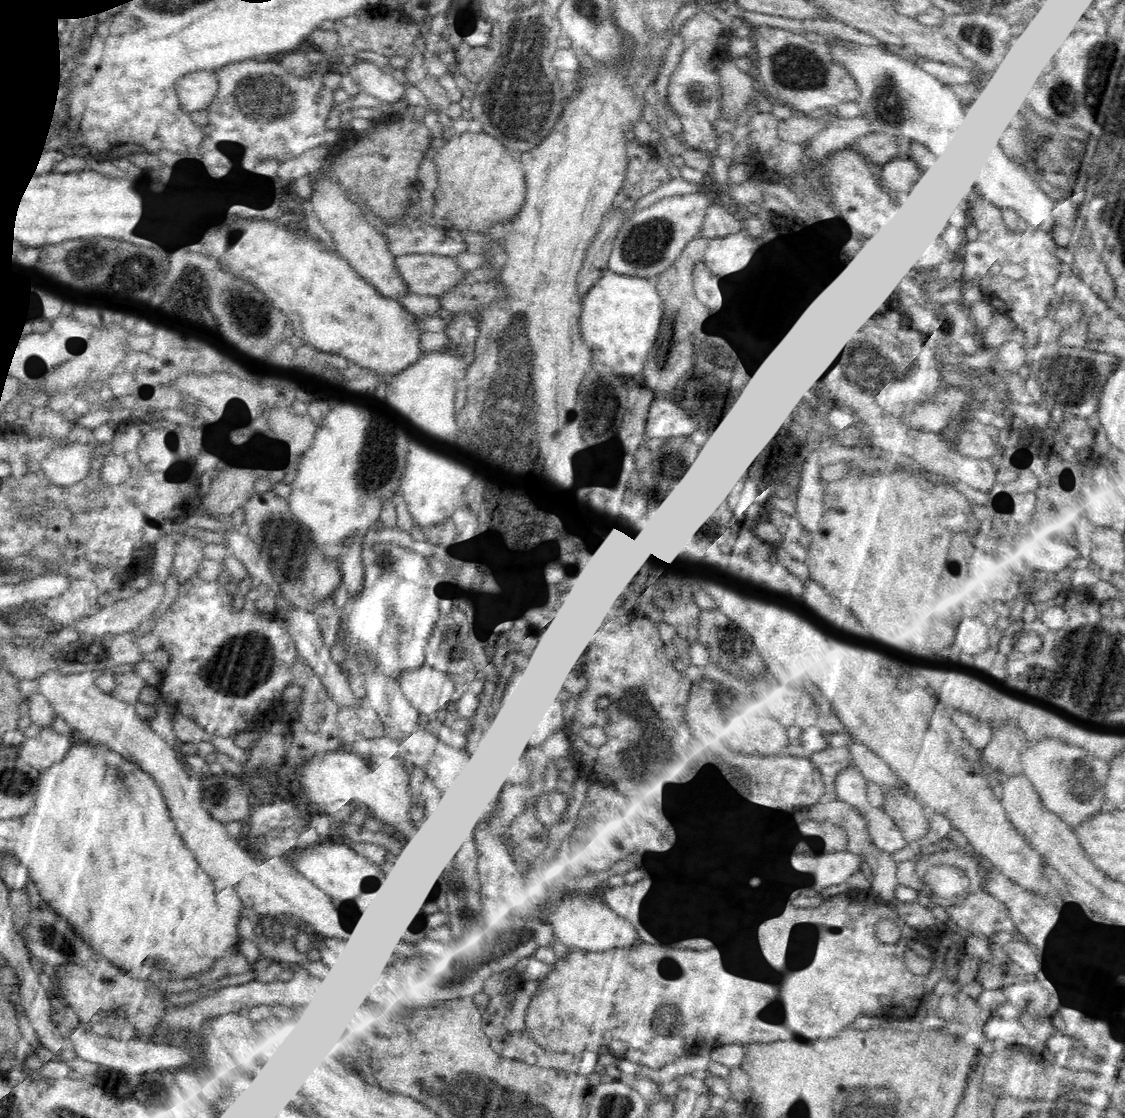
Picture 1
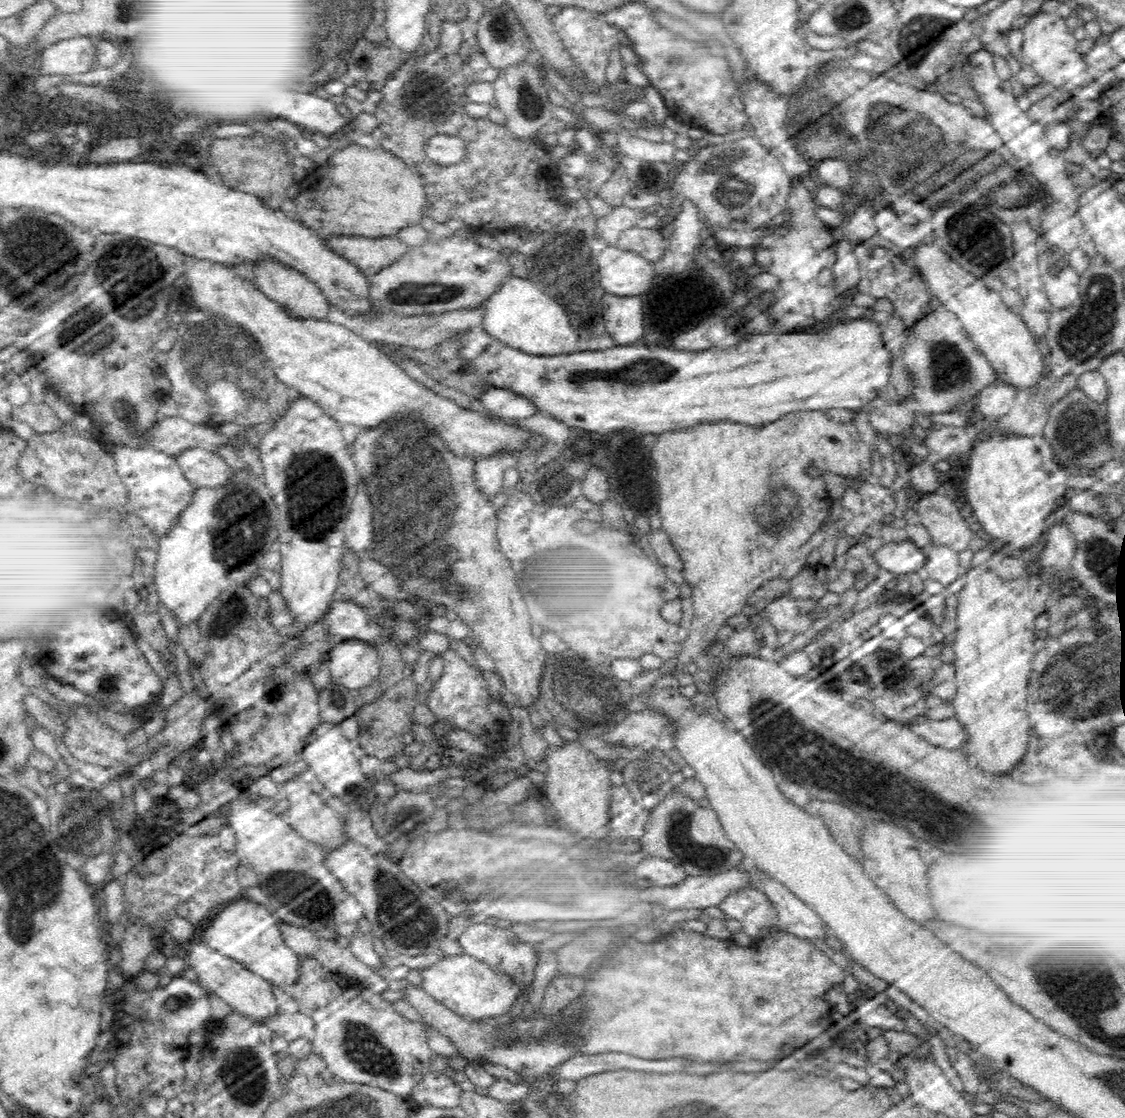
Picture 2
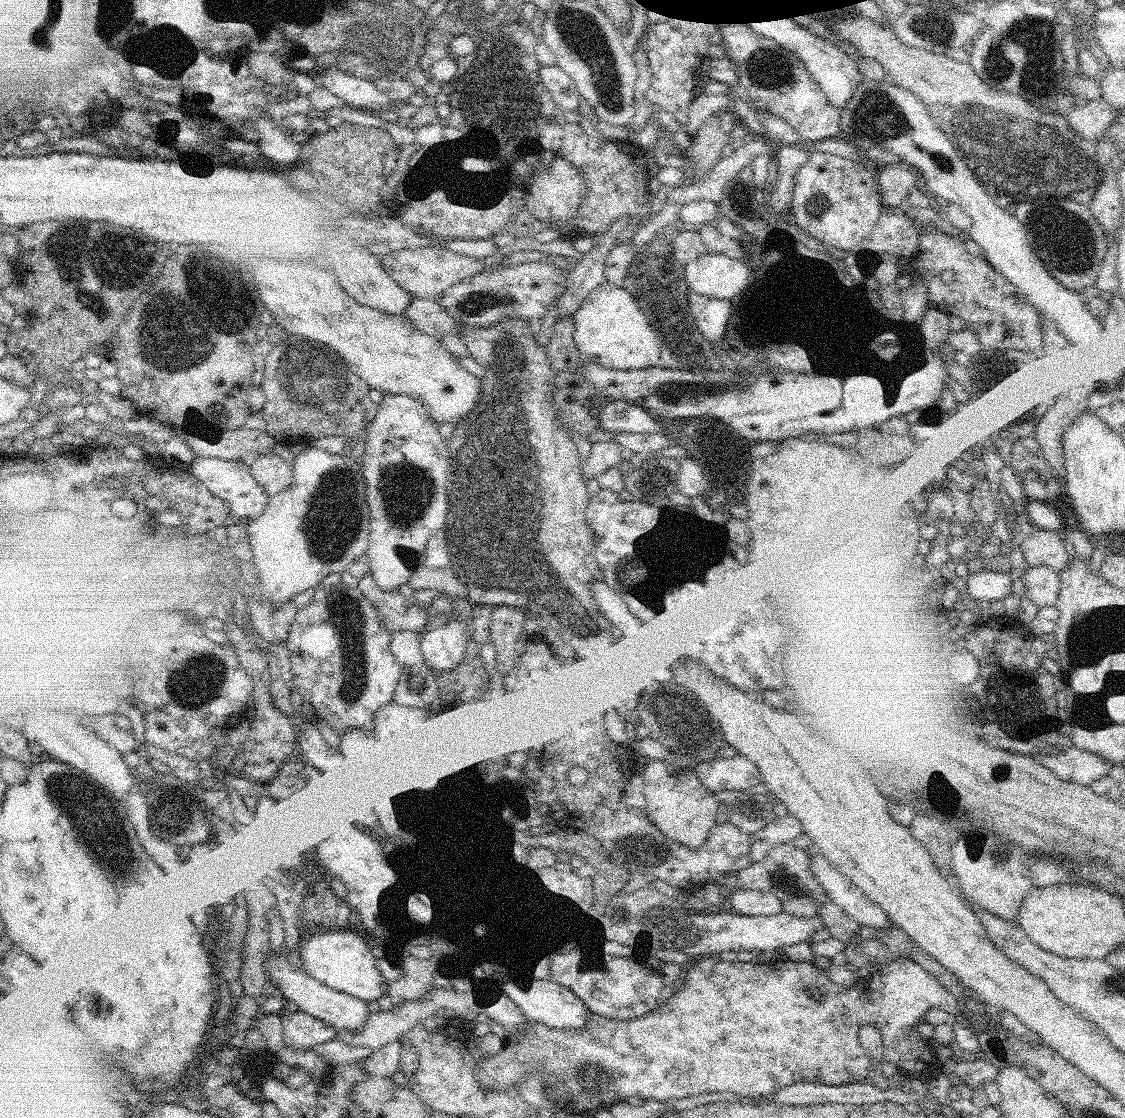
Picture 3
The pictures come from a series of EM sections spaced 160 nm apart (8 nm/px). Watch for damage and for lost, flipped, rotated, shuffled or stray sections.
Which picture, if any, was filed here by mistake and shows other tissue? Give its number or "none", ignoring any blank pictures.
none

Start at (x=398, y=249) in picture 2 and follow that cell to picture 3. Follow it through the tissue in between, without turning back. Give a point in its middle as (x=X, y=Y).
(x=426, y=273)

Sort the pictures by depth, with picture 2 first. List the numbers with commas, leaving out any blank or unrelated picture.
2, 3, 1

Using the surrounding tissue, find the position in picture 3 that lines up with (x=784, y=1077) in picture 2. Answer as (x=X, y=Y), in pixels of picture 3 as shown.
(x=896, y=1114)

